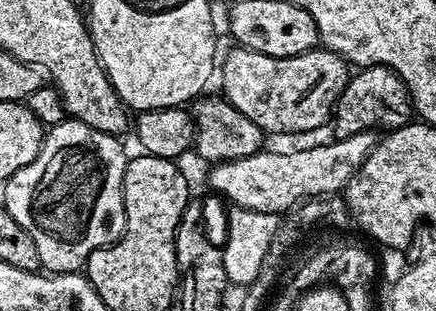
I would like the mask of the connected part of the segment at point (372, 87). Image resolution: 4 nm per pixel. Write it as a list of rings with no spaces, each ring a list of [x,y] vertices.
[[[372,66],[355,71],[344,94],[338,96],[338,103],[332,113],[333,135],[341,138],[382,127],[386,130],[402,128],[411,123],[414,115],[414,104],[410,101],[410,91],[404,82],[390,68]]]

